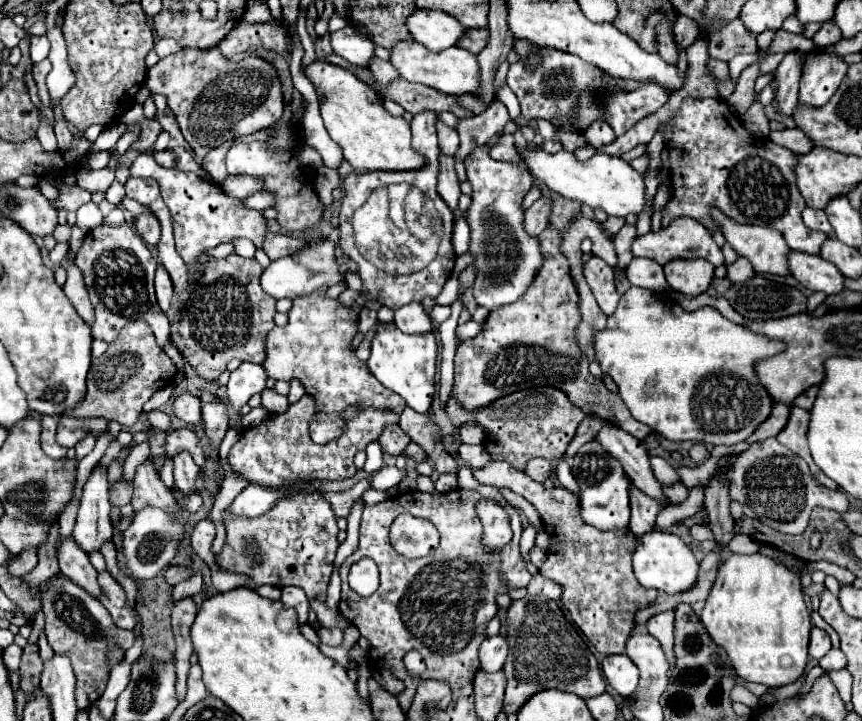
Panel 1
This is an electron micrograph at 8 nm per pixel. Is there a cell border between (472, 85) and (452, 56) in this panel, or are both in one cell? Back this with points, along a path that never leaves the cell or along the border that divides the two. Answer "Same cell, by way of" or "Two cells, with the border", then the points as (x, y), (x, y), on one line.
Same cell, by way of (455, 75)

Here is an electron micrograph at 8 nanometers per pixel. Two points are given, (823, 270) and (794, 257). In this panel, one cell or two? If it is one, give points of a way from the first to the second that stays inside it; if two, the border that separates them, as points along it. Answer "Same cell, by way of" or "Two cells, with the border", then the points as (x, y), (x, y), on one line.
Same cell, by way of (815, 263)

